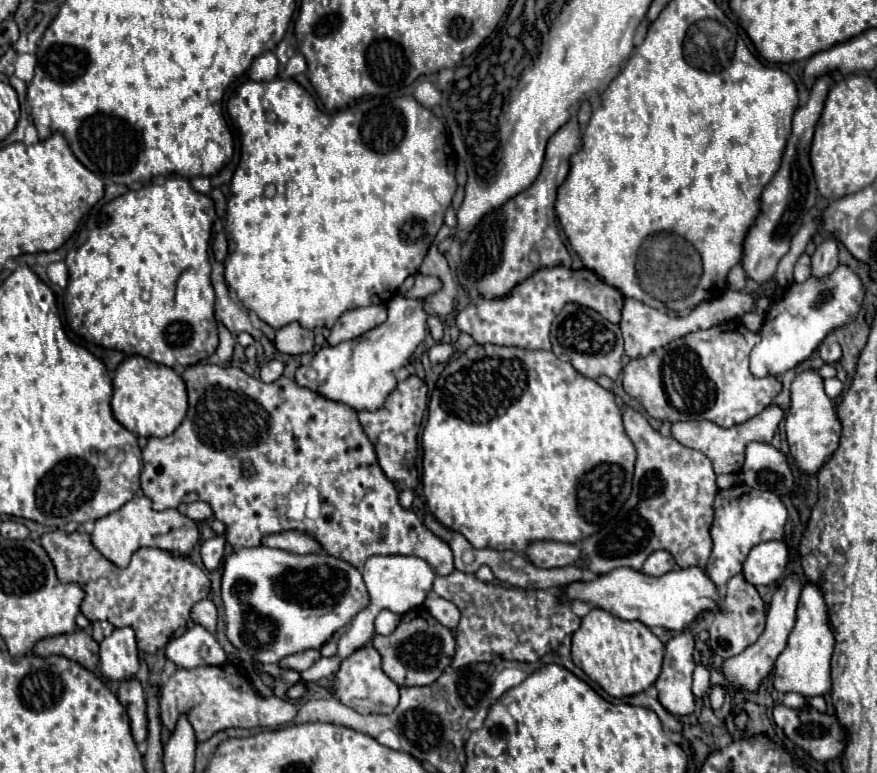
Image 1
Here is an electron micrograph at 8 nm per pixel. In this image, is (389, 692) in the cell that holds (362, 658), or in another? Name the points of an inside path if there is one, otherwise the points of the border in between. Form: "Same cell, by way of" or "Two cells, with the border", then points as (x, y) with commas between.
Same cell, by way of (376, 680)

